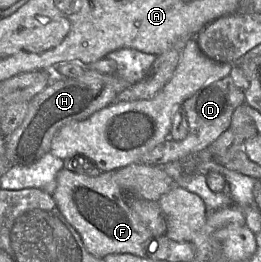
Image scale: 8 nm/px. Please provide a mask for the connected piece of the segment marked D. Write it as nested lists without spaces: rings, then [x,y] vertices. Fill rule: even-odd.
[[[230,75],[203,86],[181,105],[187,115],[189,125],[187,137],[181,141],[175,141],[171,138],[166,139],[164,142],[146,152],[141,157],[139,163],[159,166],[206,148],[219,135],[230,128],[234,110],[238,106],[244,105],[244,103],[244,91],[235,86]]]

